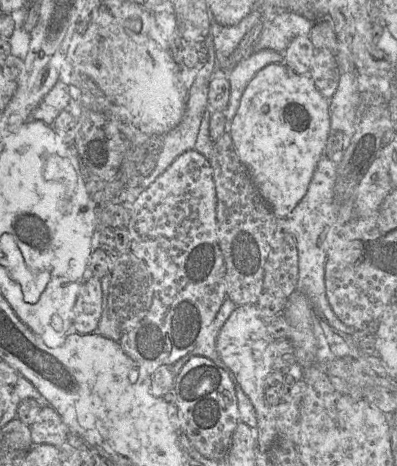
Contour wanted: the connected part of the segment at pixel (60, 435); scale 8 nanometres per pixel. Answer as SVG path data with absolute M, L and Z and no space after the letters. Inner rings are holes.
M47 403L41 405L30 430L34 445L51 444L56 447L62 446L70 433L57 411Z

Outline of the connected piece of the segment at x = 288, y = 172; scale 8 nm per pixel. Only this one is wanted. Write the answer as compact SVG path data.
M272 63L259 70L247 84L228 133L240 161L276 217L286 218L305 196L317 163L324 155L330 126L330 100L319 92L310 75L299 75L285 64Z

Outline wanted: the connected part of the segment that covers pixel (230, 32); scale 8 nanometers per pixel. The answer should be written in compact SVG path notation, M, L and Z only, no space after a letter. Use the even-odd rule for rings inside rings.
M208 9L210 36L215 51L217 68L236 50L245 34L261 20L259 9L253 9L239 23L232 26L218 24Z

